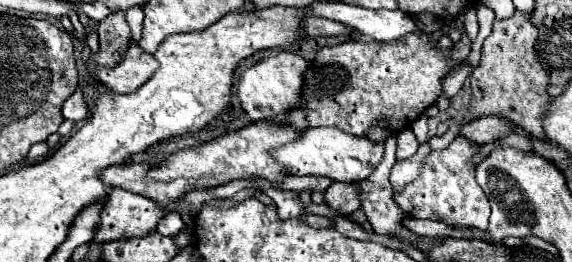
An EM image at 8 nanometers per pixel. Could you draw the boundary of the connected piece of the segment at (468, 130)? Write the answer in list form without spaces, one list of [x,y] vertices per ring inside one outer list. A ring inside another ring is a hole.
[[[493,115],[473,119],[461,127],[461,135],[477,145],[491,143],[497,135],[509,135],[509,133],[511,133],[509,121],[501,117],[493,117]]]

